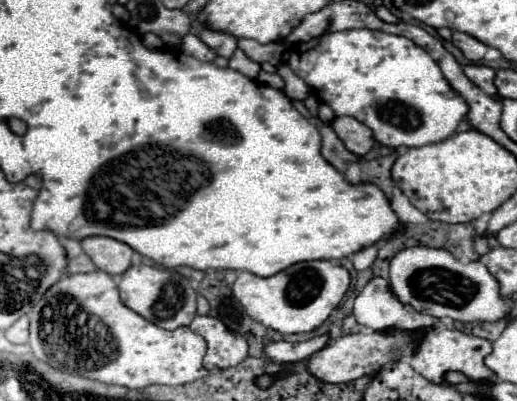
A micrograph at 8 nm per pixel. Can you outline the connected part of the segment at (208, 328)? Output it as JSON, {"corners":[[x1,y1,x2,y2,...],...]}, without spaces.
{"corners":[[195,316,189,326,195,334,201,334,207,342,207,354,203,366,207,368,207,376,219,370,227,370,237,366,247,358,247,340,231,334,225,324,211,316]]}

